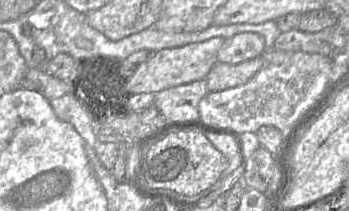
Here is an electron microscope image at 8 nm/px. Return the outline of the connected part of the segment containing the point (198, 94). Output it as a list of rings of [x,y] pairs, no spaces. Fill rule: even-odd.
[[[205,79],[160,91],[154,95],[154,106],[167,121],[198,121],[198,105],[208,93]]]

